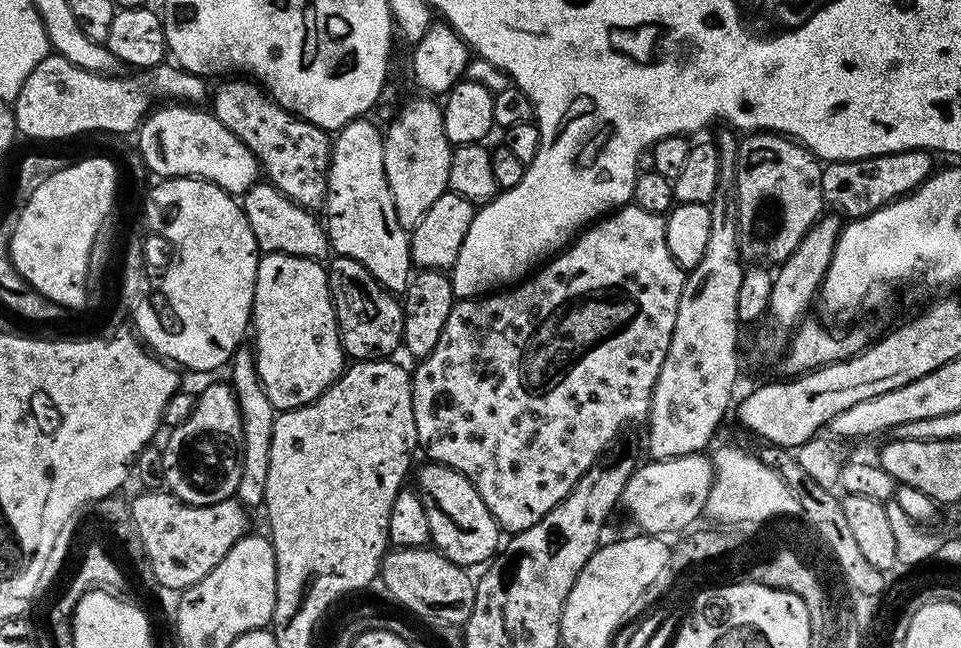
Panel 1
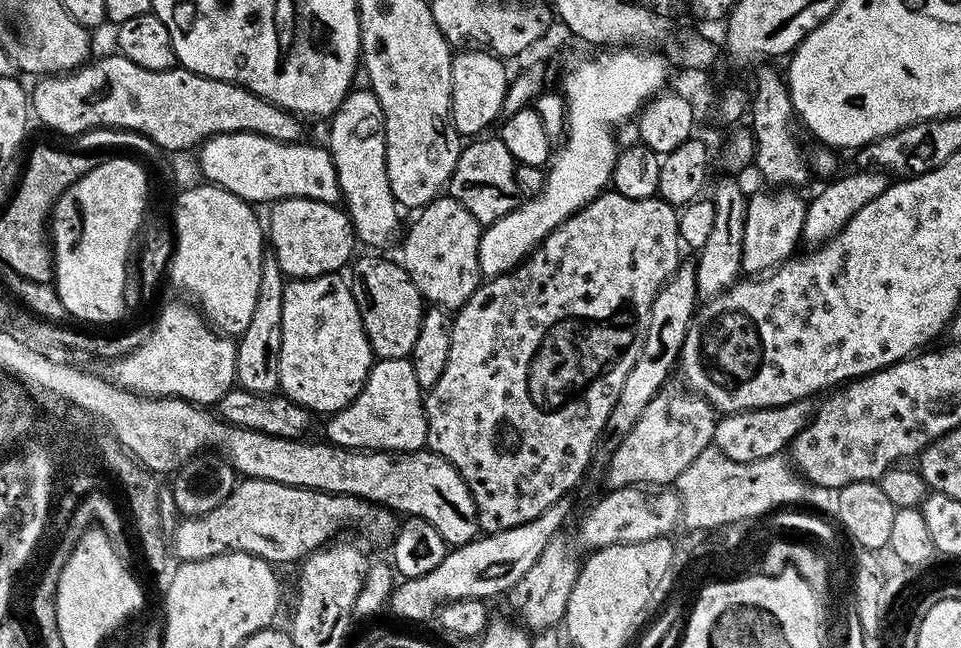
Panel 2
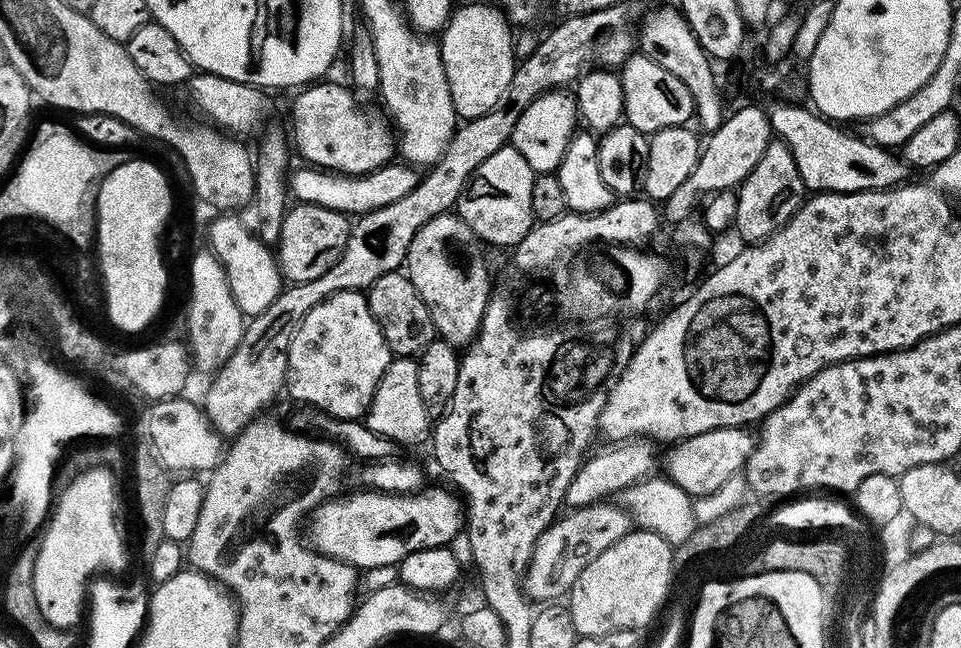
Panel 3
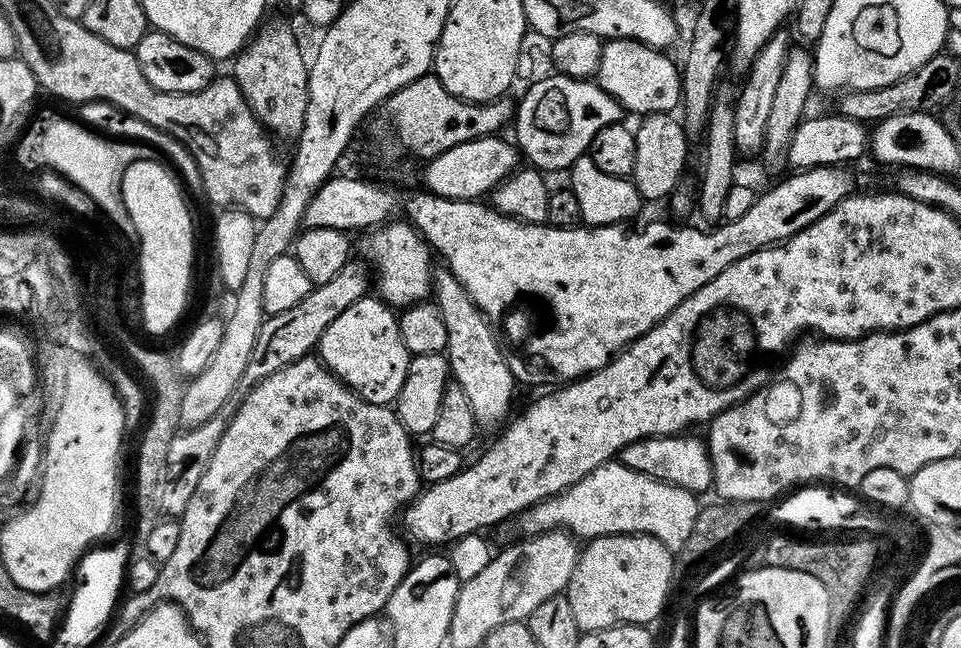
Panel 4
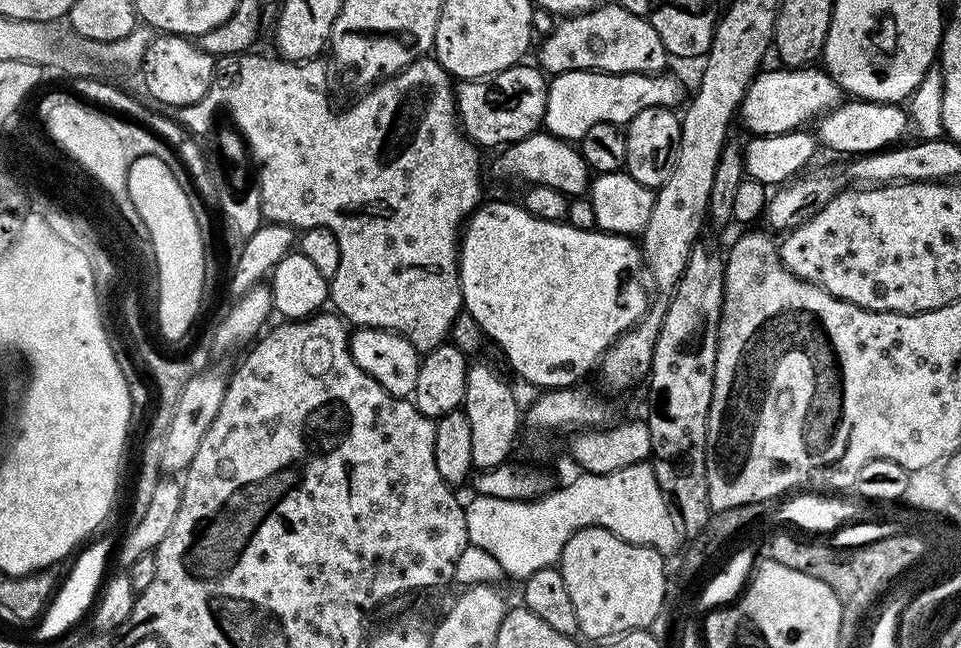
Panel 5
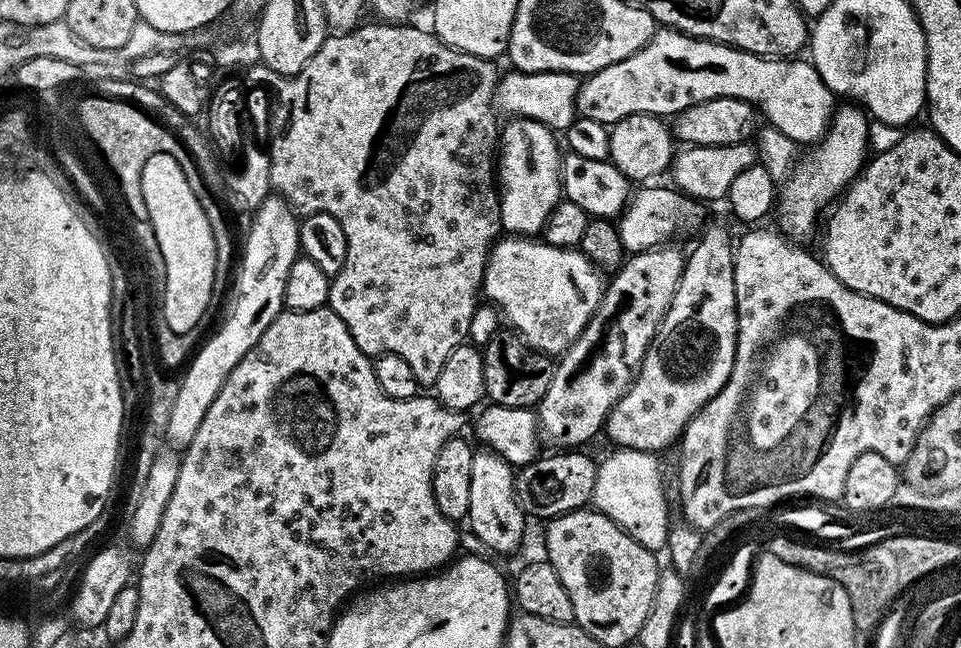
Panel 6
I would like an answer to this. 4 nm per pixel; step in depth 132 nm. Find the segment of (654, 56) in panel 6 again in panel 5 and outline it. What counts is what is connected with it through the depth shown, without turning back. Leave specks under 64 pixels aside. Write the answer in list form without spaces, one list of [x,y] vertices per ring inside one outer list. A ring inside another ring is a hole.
[[[562,72],[551,77],[543,127],[559,140],[578,142],[595,124],[627,125],[647,108],[672,108],[684,88],[669,74],[646,72]],[[852,98],[819,117],[820,125],[814,128],[814,135],[823,147],[825,144],[832,152],[845,152],[848,158],[878,152],[895,145],[899,136],[909,131],[910,116],[902,109],[900,104],[876,104],[872,100]]]

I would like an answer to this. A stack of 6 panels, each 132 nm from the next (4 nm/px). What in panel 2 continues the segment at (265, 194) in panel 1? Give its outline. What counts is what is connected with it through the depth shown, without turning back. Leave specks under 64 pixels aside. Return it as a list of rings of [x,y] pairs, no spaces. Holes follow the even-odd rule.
[[[286,198],[277,200],[271,205],[268,220],[266,216],[266,240],[271,250],[277,255],[278,264],[285,277],[293,280],[309,280],[319,276],[331,276],[341,271],[340,267],[347,265],[353,259],[352,247],[357,247],[358,241],[352,231],[352,219],[347,211],[336,204],[318,202],[310,198]]]

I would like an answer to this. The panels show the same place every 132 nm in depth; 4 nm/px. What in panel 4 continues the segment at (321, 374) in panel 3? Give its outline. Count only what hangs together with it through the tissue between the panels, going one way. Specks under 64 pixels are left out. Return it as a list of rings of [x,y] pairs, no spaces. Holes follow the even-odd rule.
[[[365,298],[342,310],[326,326],[318,345],[318,356],[328,371],[360,399],[385,406],[400,395],[410,359],[406,342],[402,342],[397,313],[379,298]]]

